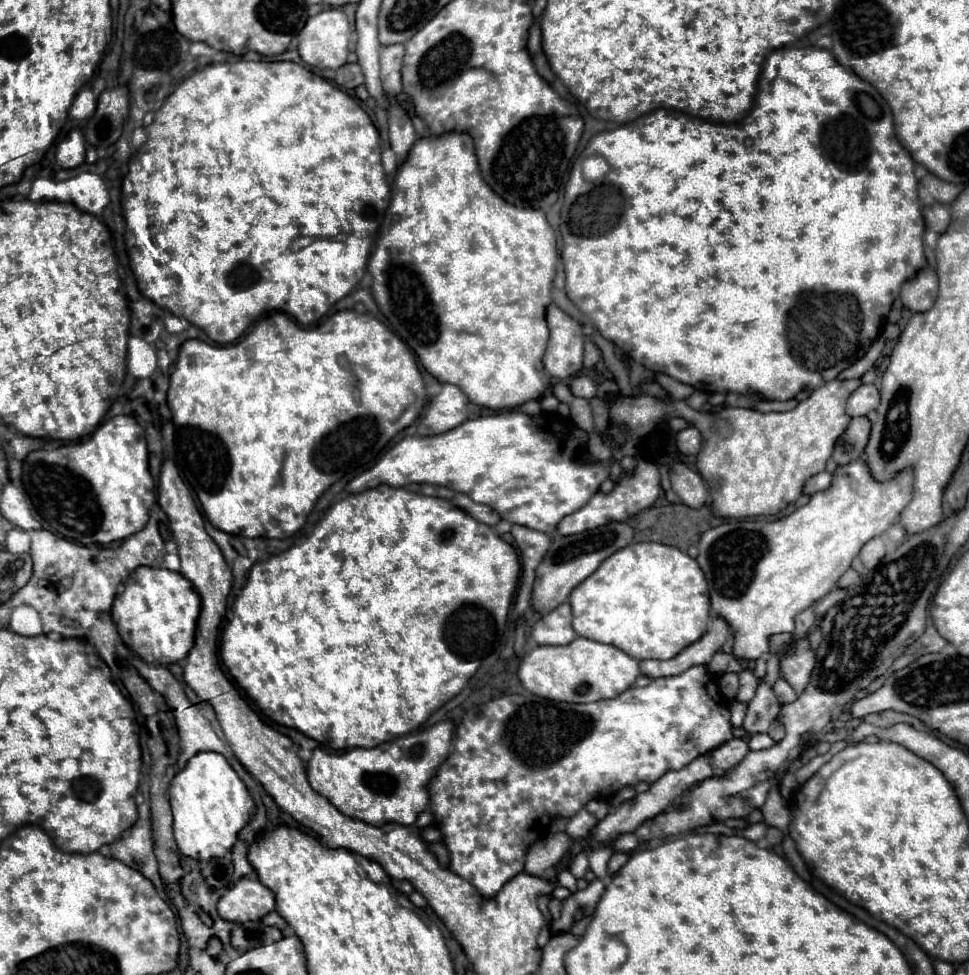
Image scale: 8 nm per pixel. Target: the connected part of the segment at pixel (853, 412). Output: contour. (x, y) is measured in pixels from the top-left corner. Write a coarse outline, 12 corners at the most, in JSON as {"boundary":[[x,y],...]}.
{"boundary":[[859,386],[847,400],[847,416],[865,416],[879,406],[879,390]]}

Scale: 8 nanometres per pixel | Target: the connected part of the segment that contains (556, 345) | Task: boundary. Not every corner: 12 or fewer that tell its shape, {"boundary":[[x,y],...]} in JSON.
{"boundary":[[551,304],[545,370],[559,380],[583,368],[579,322]]}

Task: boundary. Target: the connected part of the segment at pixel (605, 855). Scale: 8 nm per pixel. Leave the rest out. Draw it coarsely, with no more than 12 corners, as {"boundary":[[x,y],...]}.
{"boundary":[[597,848],[589,866],[597,878],[607,878],[607,860],[615,848]]}

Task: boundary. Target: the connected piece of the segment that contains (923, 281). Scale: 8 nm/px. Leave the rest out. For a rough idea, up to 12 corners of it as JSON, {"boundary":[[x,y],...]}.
{"boundary":[[921,270],[905,282],[901,302],[909,312],[927,312],[937,296],[937,274]]}

